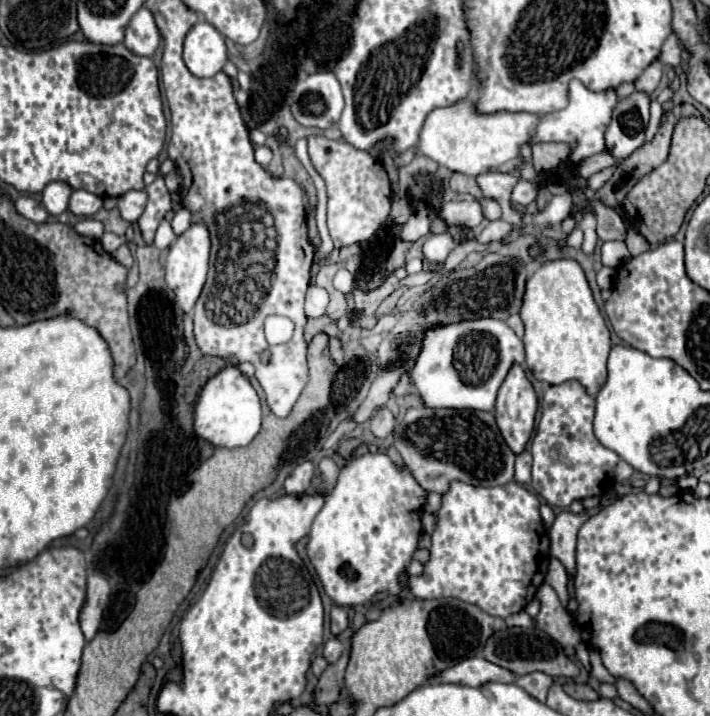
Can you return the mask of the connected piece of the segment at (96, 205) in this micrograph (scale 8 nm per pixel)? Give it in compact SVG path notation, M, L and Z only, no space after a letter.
M85 189L73 191L73 195L69 199L69 211L75 213L75 215L79 215L79 217L91 217L101 207L103 207L103 197L95 195L95 193L89 193Z

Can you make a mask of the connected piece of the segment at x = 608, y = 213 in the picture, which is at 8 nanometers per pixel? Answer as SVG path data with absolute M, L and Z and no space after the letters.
M597 203L597 235L603 241L623 241L627 225L615 209Z

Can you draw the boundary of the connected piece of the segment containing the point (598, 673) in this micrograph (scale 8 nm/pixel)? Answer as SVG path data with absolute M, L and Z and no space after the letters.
M589 649L589 657L591 657L591 665L593 665L593 677L597 677L601 683L609 683L613 685L615 683L615 677L601 665L599 661L599 653L595 649Z

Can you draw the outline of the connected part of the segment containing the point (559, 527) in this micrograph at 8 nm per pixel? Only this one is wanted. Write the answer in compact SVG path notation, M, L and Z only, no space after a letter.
M601 505L593 509L583 509L581 513L563 511L555 517L555 523L549 529L549 541L551 541L551 557L557 557L567 573L575 573L575 543L577 543L577 531L579 527L593 515L601 511Z

